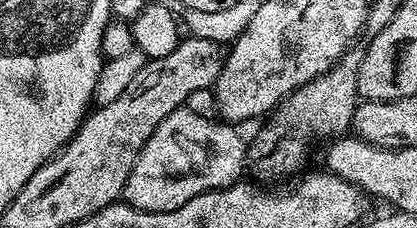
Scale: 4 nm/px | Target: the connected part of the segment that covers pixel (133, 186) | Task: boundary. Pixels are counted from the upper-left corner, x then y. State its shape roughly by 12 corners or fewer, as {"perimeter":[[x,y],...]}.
{"perimeter":[[185,106],[156,126],[121,199],[171,212],[239,183],[237,127]]}

